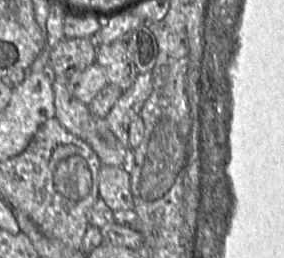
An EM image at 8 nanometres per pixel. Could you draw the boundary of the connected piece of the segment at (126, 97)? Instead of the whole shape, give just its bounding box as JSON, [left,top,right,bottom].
[104,73,152,149]

